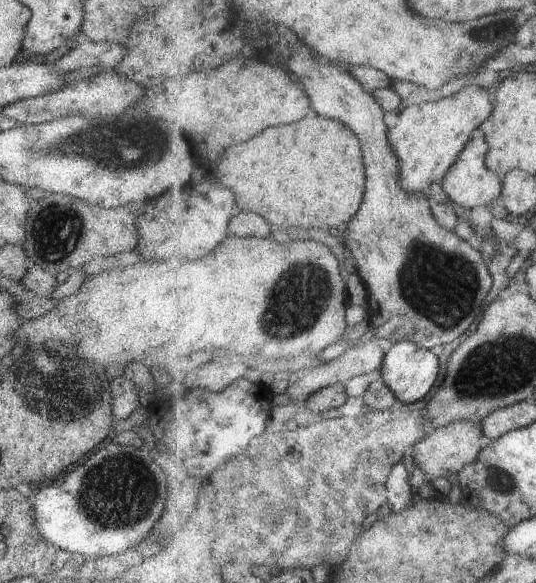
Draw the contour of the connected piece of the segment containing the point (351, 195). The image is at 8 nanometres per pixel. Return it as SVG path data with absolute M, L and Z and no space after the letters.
M314 114L293 125L271 127L267 131L267 147L265 131L251 141L231 147L217 165L217 171L208 174L222 186L234 191L236 201L239 199L239 209L255 211L275 225L317 229L325 225L339 227L341 223L349 223L362 209L363 193L366 193L366 163L358 135L342 121Z

